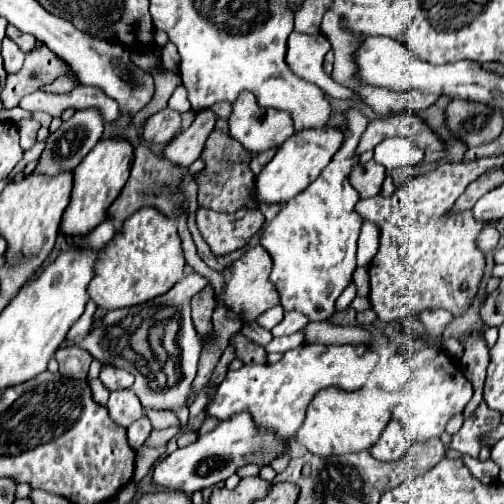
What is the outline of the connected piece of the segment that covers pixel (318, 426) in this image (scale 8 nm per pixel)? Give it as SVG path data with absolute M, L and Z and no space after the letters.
M323 389L319 391L307 407L305 421L297 431L295 439L305 445L313 455L331 457L331 455L345 455L357 453L363 449L371 449L383 429L391 419L389 399L381 389L357 389L357 391L339 391L339 389Z

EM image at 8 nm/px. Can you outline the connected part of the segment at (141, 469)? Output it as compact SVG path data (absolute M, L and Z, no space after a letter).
M141 447L139 451L137 451L137 455L135 455L135 475L133 475L133 479L135 481L141 481L147 473L149 473L149 469L153 467L153 463L161 457L165 453L165 447L157 447L157 449L153 449L153 447Z

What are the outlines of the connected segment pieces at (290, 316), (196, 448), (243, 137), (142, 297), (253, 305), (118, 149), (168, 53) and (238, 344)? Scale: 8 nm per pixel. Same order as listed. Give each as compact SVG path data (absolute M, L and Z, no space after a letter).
M285 311L283 321L281 321L279 325L275 325L275 327L271 329L271 333L273 333L275 337L291 335L291 333L299 331L301 327L305 327L307 323L309 323L309 317L307 317L307 315L303 315L303 313L299 313L299 311Z
M239 413L239 415L223 421L211 433L199 435L199 439L193 445L181 447L175 453L167 455L163 461L159 461L153 469L153 483L161 485L161 487L195 493L199 489L225 481L229 475L233 475L237 471L237 467L241 467L245 463L267 465L281 451L283 451L283 443L279 439L275 439L275 435L261 431L253 423L251 415Z
M243 93L243 97L233 103L229 135L247 151L259 153L279 147L285 139L289 139L293 135L293 123L287 111L263 109L255 103L251 93Z
M141 207L127 217L113 239L105 243L87 291L97 307L107 311L139 305L167 293L183 277L183 267L185 255L175 223L159 209L155 211L155 207Z
M261 245L247 249L247 253L231 265L231 275L227 275L227 289L221 297L223 303L237 313L243 311L245 321L255 321L259 313L279 303L279 293L275 291L275 285L269 281L271 269L273 269L273 261L267 249L263 249Z
M105 139L97 143L89 155L73 171L73 193L71 203L67 205L59 233L67 237L85 237L99 223L105 221L107 209L117 199L119 191L129 179L129 169L133 163L133 147L123 139Z
M167 43L161 49L161 61L169 71L179 71L179 51L173 43Z
M241 331L231 337L231 345L235 347L235 357L243 363L265 363L265 349L249 341Z

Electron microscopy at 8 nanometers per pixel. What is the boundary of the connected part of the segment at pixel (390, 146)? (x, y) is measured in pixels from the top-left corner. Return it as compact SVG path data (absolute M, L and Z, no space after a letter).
M403 137L385 139L383 143L379 143L375 147L375 161L387 167L387 175L403 163L417 163L419 155L423 155L423 153L417 147L413 151L413 141L403 139Z

